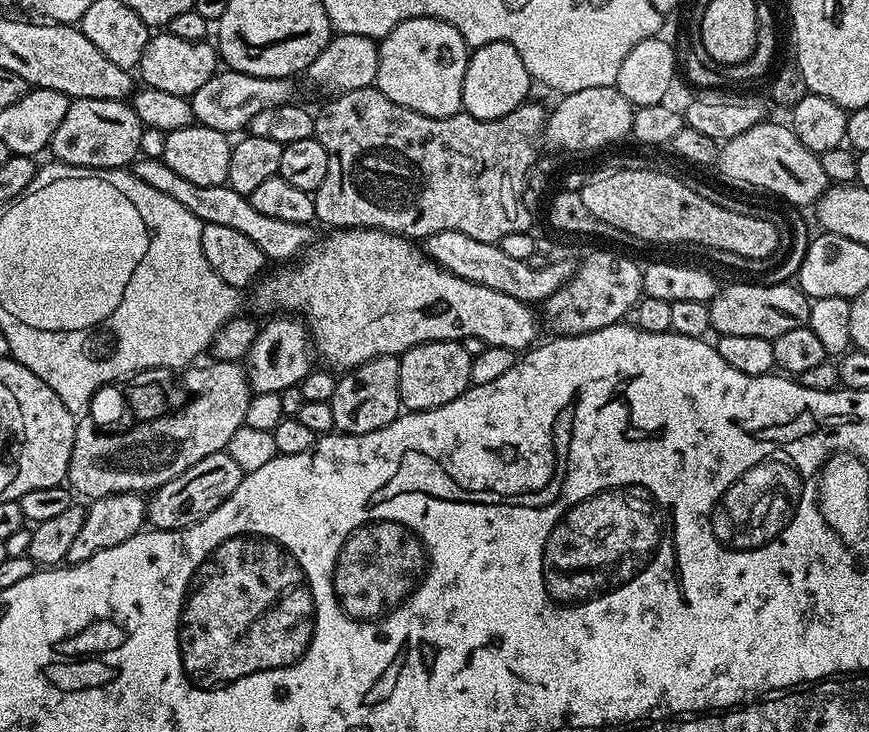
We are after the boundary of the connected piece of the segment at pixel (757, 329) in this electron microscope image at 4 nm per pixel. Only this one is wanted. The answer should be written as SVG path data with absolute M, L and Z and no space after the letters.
M795 283L783 284L728 284L719 289L708 304L712 332L726 334L751 334L754 338L773 341L786 330L805 327L810 318L810 300Z

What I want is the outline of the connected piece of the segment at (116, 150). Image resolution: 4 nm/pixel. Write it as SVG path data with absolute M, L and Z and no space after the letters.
M72 100L66 118L54 130L50 145L55 159L75 168L127 169L140 156L140 143L144 133L138 114L131 103L122 100Z

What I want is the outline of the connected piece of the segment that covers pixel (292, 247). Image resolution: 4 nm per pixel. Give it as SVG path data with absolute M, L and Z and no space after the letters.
M140 158L131 165L130 171L146 186L154 186L154 190L162 190L162 194L174 198L174 202L179 202L181 206L186 206L194 218L198 218L206 224L214 226L230 226L230 230L238 230L238 234L246 234L250 242L262 250L265 258L272 262L292 262L303 253L304 248L300 244L300 224L298 222L282 222L278 218L269 218L266 214L261 214L254 210L252 203L246 196L238 194L227 184L218 186L197 186L195 182L182 178L182 174L177 174L175 170L170 170L166 166L163 158Z

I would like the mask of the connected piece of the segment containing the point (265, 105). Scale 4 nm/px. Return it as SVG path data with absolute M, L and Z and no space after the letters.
M217 70L203 86L198 86L191 96L192 118L203 128L225 134L247 129L251 119L262 110L282 106L293 99L296 88L288 78L262 78L231 70Z

